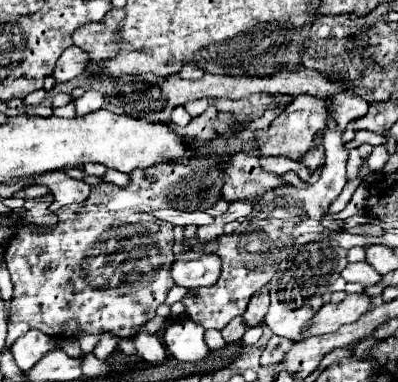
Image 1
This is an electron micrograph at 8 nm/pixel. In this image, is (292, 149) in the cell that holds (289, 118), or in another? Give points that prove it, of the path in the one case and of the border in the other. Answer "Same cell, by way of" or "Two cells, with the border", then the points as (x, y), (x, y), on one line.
Same cell, by way of (289, 133)

